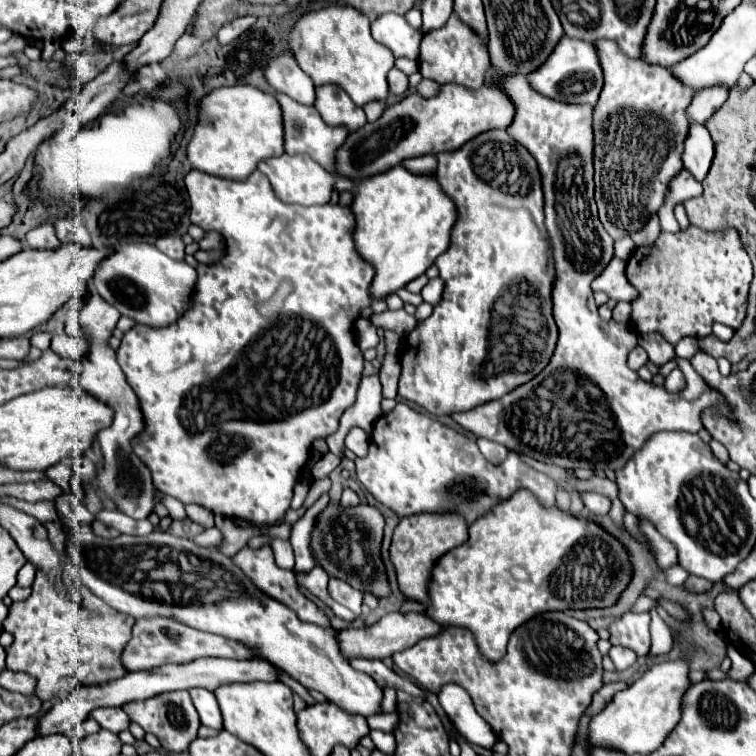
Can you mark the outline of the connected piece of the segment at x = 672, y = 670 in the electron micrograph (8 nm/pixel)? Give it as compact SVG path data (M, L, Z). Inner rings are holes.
M676 659L652 665L640 679L636 679L628 689L616 693L612 703L590 723L590 747L616 747L626 755L632 753L652 753L664 743L672 727L680 721L682 697L688 691L690 681L690 659Z

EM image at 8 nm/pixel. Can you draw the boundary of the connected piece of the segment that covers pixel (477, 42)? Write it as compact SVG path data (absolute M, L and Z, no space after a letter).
M456 13L450 15L444 27L426 33L420 45L420 57L418 57L420 73L422 77L432 79L440 85L454 81L464 87L476 89L482 85L482 79L484 79L489 63L487 40L478 36Z

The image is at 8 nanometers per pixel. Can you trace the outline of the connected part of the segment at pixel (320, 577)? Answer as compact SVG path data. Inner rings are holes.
M314 567L310 573L304 573L304 575L298 575L296 577L298 583L302 587L306 587L312 595L316 595L326 607L332 609L332 613L344 621L352 621L352 619L346 619L344 617L344 607L338 605L330 595L328 595L328 575L320 569L320 567Z

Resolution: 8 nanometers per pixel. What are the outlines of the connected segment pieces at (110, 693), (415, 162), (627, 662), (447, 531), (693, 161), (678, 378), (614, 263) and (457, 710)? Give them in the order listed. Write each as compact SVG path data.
M196 659L192 663L184 665L164 665L154 667L152 671L136 671L126 673L120 679L108 681L104 685L78 685L74 693L70 693L66 699L58 701L50 711L40 715L40 735L52 735L52 733L64 733L70 735L70 731L84 723L94 709L100 707L122 707L132 701L144 701L150 697L156 697L164 691L178 691L178 689L192 689L192 687L204 687L214 691L220 685L226 683L252 683L252 681L278 681L278 671L262 659L246 659L246 661L234 661L234 659Z
M434 155L412 157L412 159L404 159L402 165L404 165L408 171L412 171L412 173L424 175L424 173L432 173L432 171L436 171L436 157L434 157Z
M612 647L608 655L614 661L614 665L616 665L618 671L624 671L624 669L632 667L636 663L636 659L638 659L636 653L632 649L628 649L628 647Z
M418 513L410 517L402 517L392 539L390 557L396 567L398 585L400 591L408 599L416 599L424 605L428 605L428 585L432 579L432 567L434 563L448 553L450 549L462 545L468 539L468 523L460 513Z
M694 123L684 141L684 155L682 155L684 167L698 181L702 181L712 165L712 157L714 157L714 141L712 141L708 129L704 125Z
M679 368L672 370L670 374L665 378L664 387L671 393L678 393L678 391L682 391L685 386L686 381L683 373Z
M612 259L608 263L608 267L592 281L591 288L593 292L602 291L608 293L608 297L614 299L614 301L632 303L636 299L636 293L634 293L632 285L626 279L624 267L626 267L626 261Z
M460 685L442 687L442 691L438 693L438 699L448 719L470 743L480 745L488 751L494 751L494 743L498 741L496 735L490 731L488 723L476 713L470 695Z

